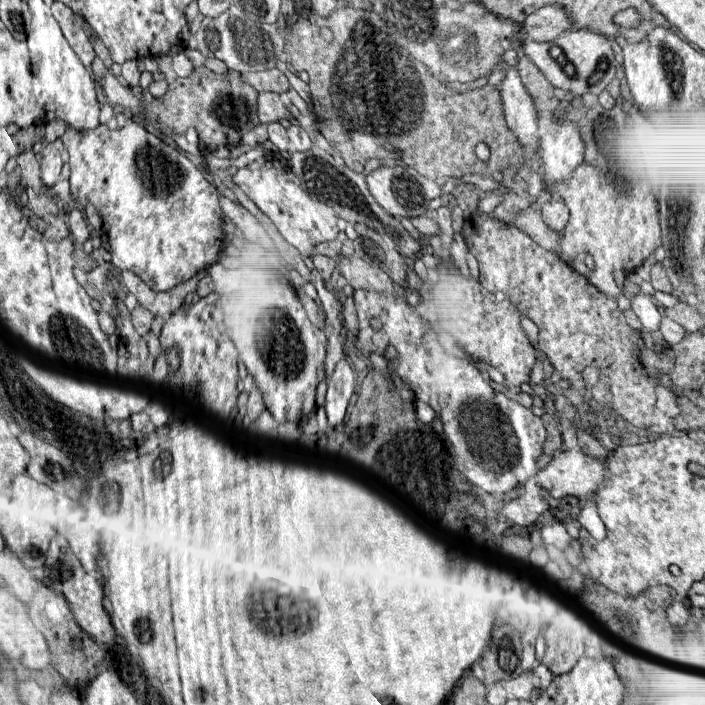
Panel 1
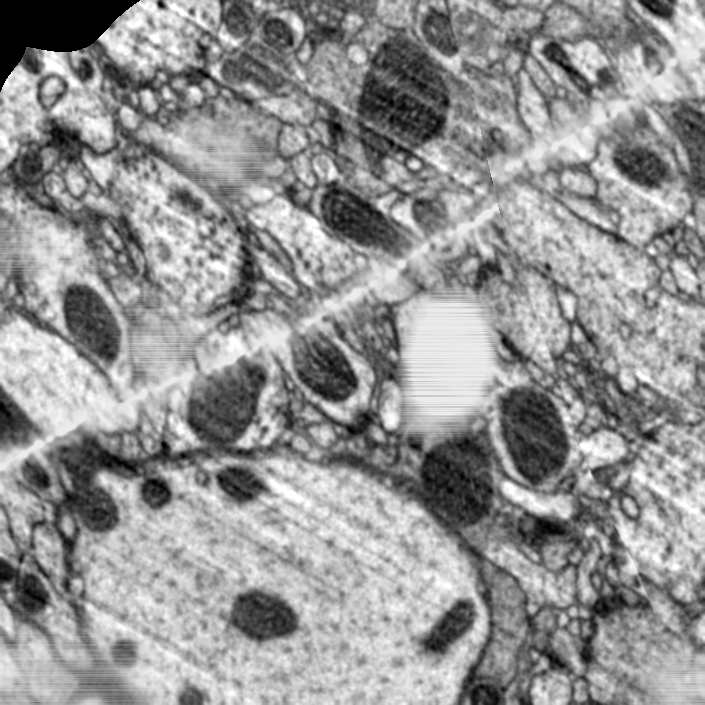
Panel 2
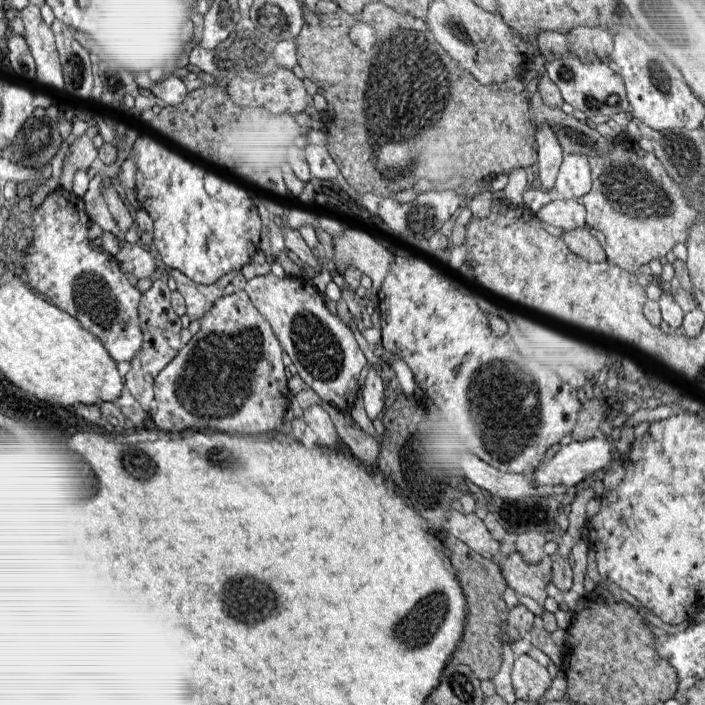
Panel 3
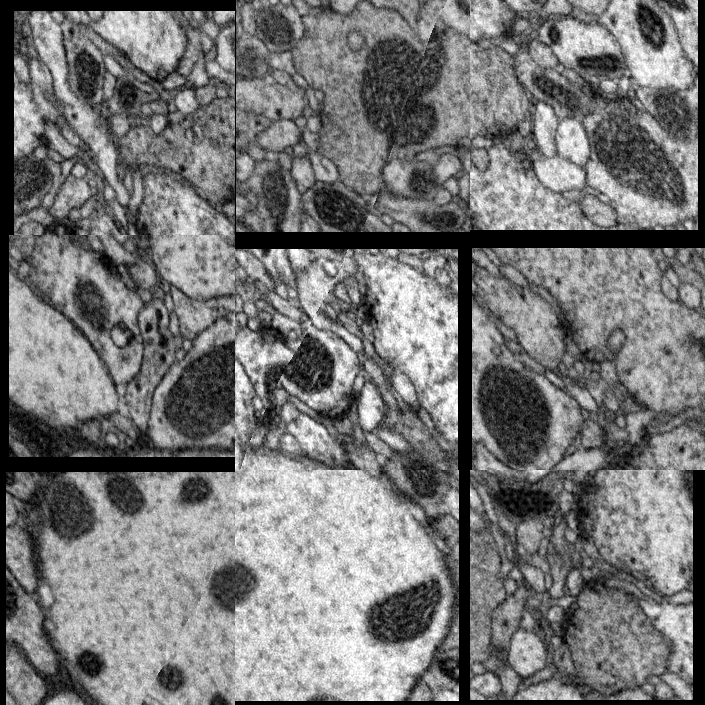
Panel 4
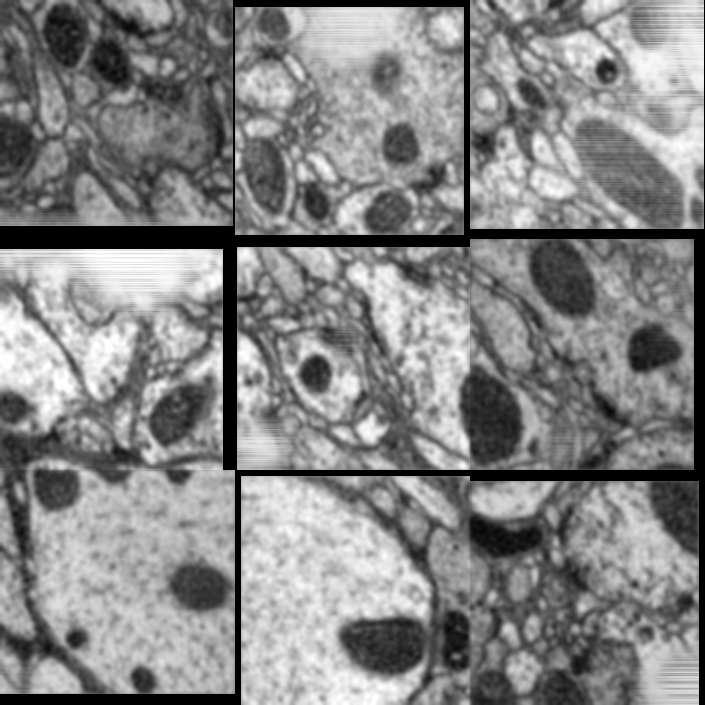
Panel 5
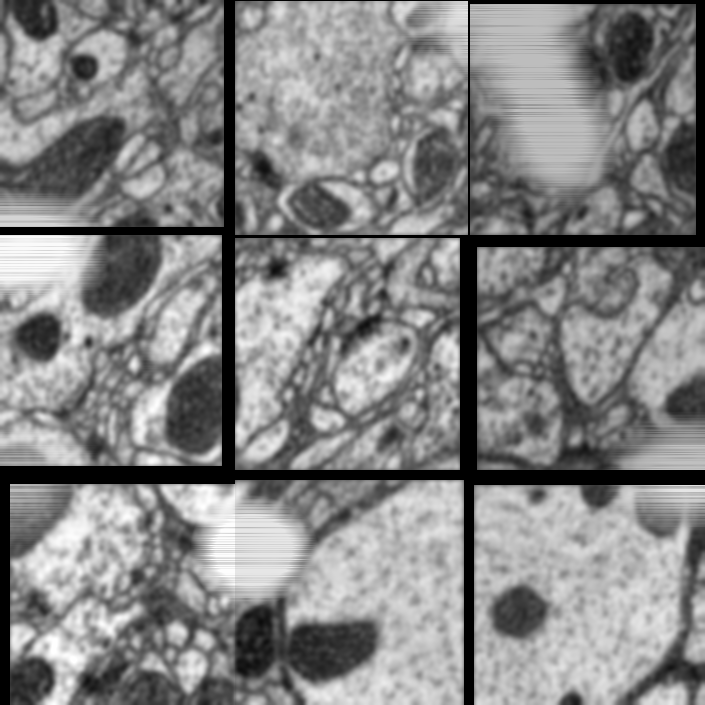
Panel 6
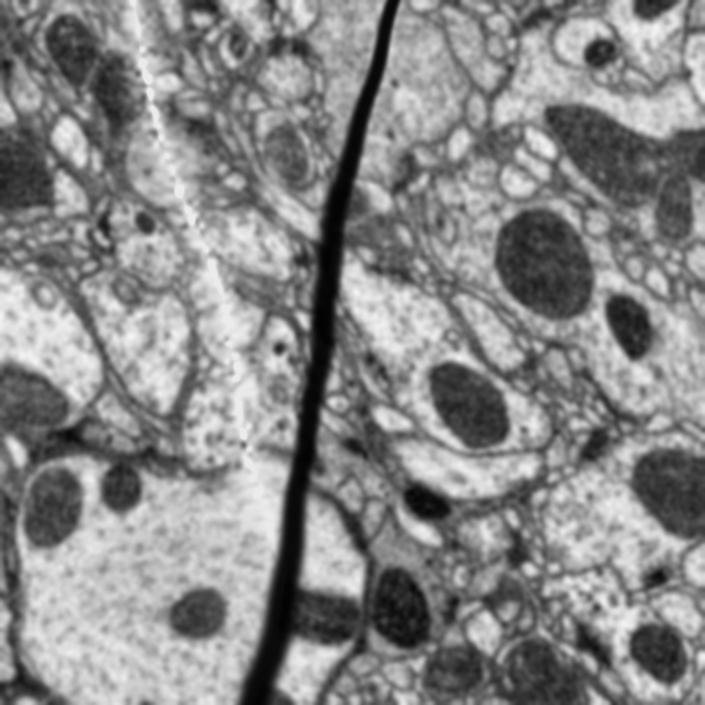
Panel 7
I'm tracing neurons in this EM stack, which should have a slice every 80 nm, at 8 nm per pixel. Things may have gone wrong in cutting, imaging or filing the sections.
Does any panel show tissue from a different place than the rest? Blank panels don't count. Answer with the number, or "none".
none

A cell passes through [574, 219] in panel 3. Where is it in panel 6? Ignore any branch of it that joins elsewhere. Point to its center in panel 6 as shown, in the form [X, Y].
[152, 178]

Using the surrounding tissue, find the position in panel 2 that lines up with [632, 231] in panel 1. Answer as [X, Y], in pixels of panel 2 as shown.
[659, 198]

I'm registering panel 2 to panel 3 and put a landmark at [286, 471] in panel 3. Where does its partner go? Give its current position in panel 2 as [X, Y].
[288, 488]

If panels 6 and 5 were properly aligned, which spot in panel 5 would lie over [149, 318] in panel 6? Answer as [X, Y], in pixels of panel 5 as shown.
[530, 327]

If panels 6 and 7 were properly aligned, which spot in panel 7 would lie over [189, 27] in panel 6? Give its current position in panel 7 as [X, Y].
[482, 20]

